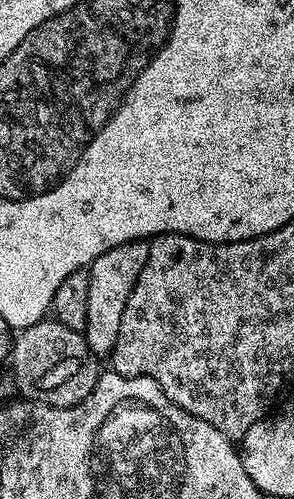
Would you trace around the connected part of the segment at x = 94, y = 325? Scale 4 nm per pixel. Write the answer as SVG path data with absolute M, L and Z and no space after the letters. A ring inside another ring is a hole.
M135 239L114 249L106 249L106 253L102 253L102 257L98 257L87 268L90 294L86 308L86 325L82 334L93 355L111 356L114 341L118 341L118 325L122 325L122 309L126 301L130 301L130 293L138 281L138 273L142 273L142 265L146 265L147 256L148 243L142 239Z

